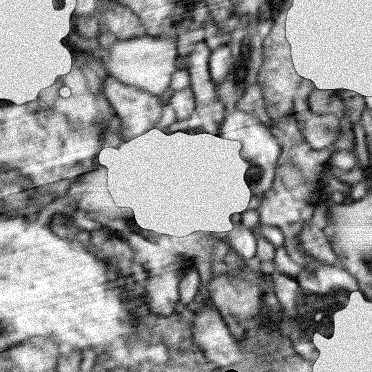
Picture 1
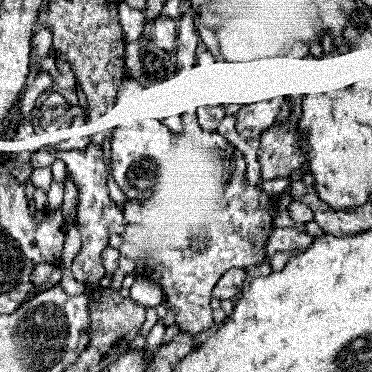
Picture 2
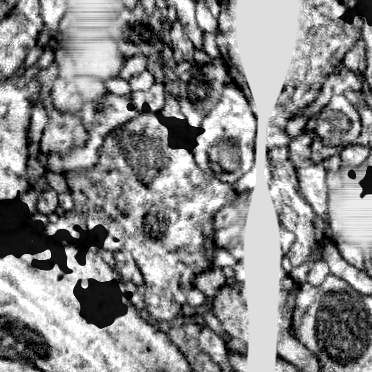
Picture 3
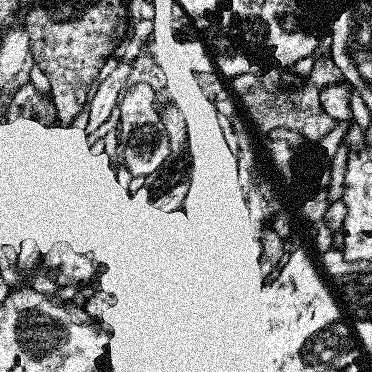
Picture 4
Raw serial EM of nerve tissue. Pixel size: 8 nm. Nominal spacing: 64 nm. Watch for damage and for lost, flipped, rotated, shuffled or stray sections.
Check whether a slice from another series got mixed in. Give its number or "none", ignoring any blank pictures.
none

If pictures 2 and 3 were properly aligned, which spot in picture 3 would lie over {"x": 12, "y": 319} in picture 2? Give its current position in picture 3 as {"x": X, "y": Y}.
{"x": 371, "y": 304}

